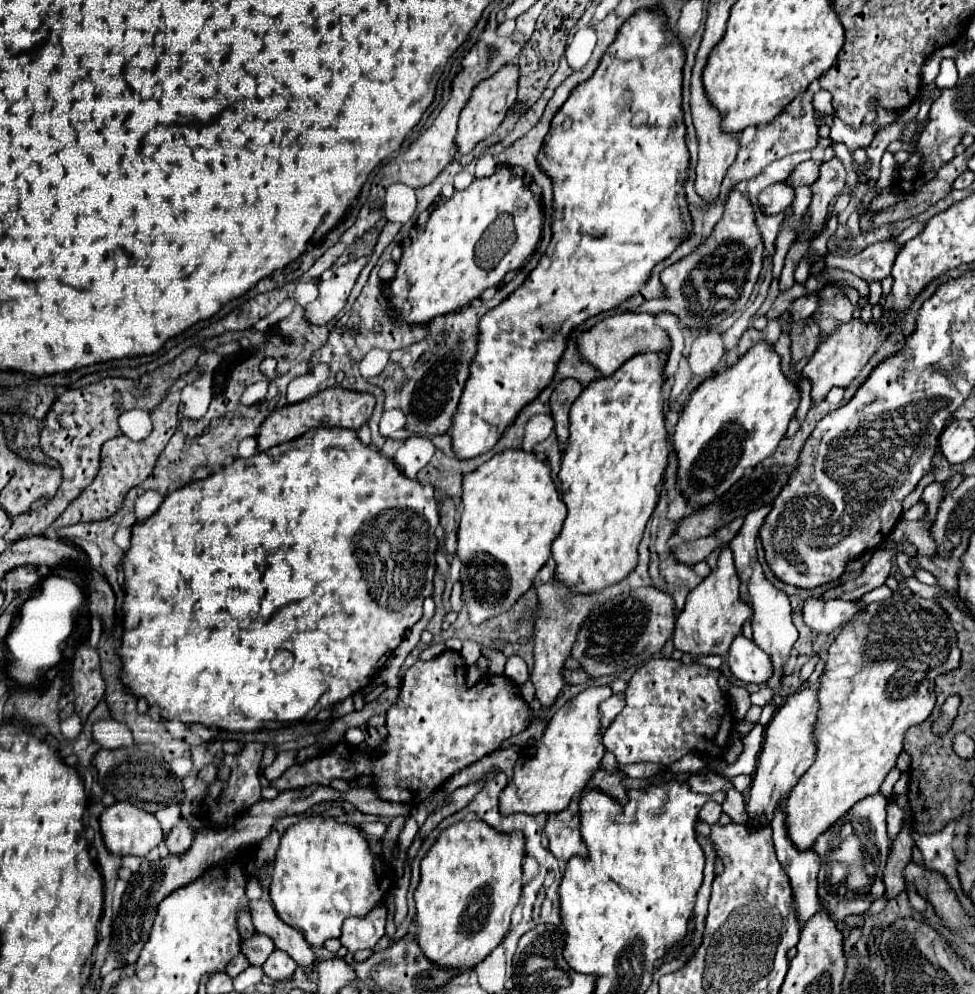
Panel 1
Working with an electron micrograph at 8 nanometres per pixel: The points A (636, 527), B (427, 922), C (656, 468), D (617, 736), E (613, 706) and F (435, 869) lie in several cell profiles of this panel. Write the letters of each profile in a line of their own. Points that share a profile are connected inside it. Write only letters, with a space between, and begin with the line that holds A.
A C
B F
D
E

